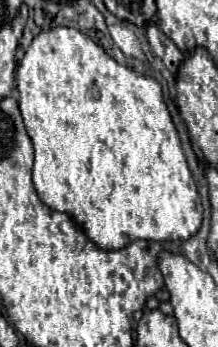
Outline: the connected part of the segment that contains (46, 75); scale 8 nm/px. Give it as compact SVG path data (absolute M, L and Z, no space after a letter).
M56 26L56 28L40 32L32 40L32 44L26 48L24 58L20 60L20 66L16 66L16 86L18 86L18 92L20 92L18 104L20 104L22 118L24 118L24 126L26 126L26 132L30 136L30 140L32 140L32 146L34 146L32 180L34 180L34 188L36 188L40 200L46 206L50 206L52 210L70 214L76 220L78 226L84 226L86 236L104 250L124 248L126 244L130 244L130 242L134 242L138 238L158 240L158 242L162 242L162 240L172 240L172 242L174 240L188 240L192 234L198 232L200 222L202 222L200 196L198 196L196 184L192 180L192 174L188 170L186 158L182 154L178 132L176 132L176 128L172 124L172 118L168 114L168 108L166 108L166 104L162 100L160 84L154 78L140 76L132 68L118 64L92 38L78 32L76 28Z

